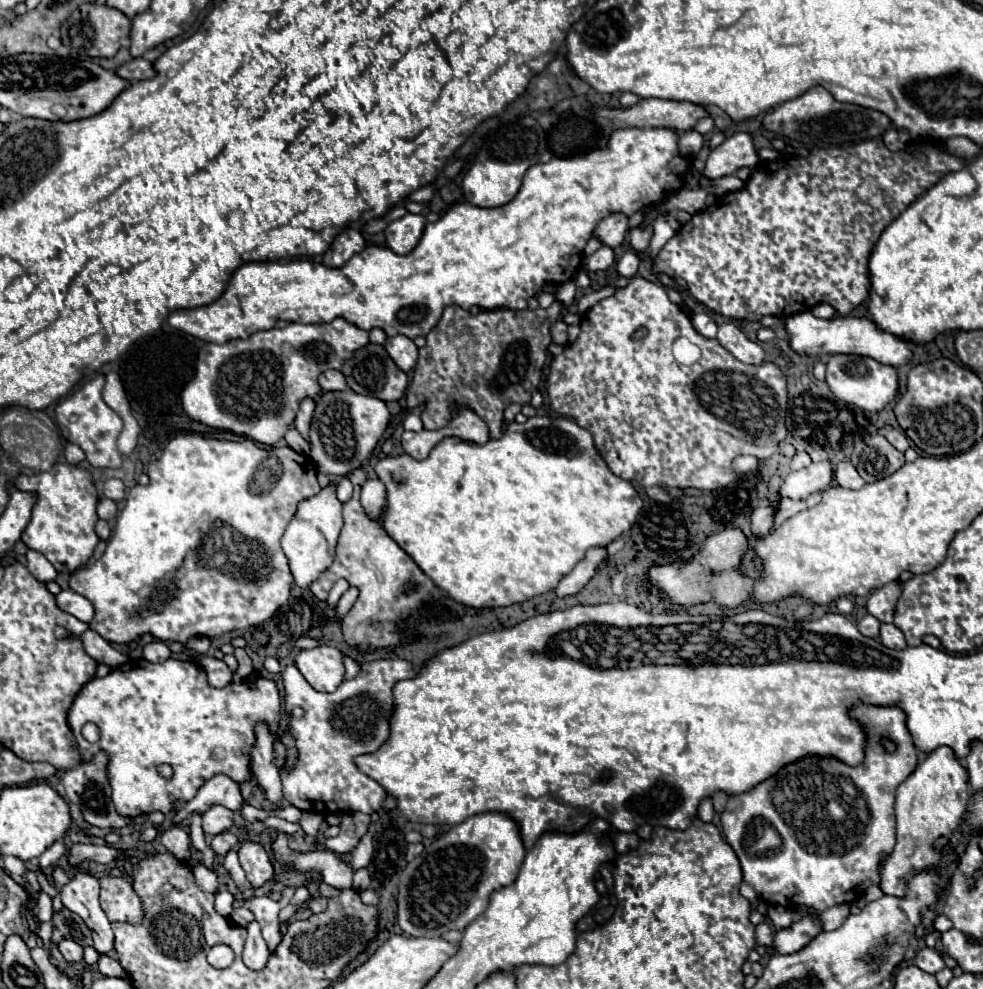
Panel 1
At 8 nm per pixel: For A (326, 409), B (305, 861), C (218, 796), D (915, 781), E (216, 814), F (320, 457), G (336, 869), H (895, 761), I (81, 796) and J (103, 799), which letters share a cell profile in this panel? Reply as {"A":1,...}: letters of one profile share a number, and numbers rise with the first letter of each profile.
{"A":1,"B":2,"C":3,"D":4,"E":5,"F":1,"G":2,"H":6,"I":7,"J":7}

